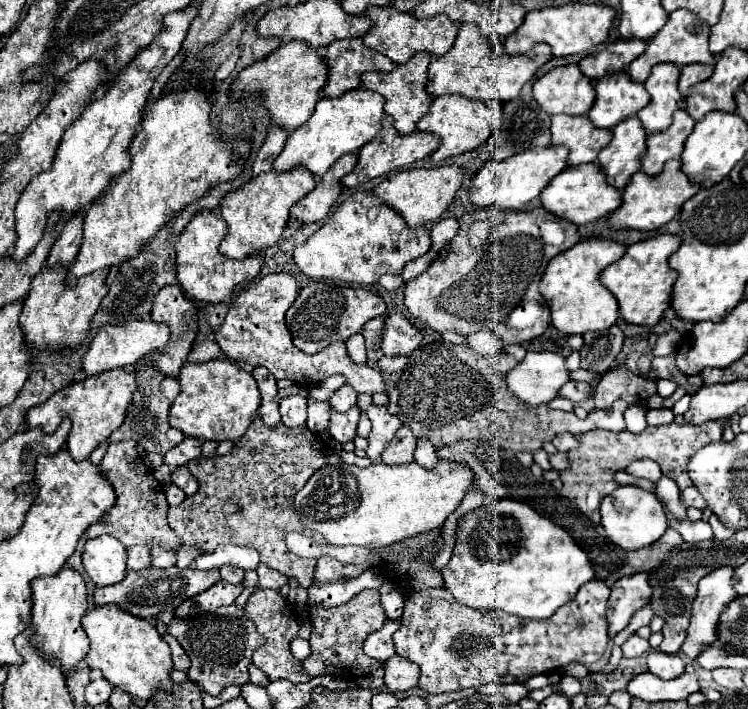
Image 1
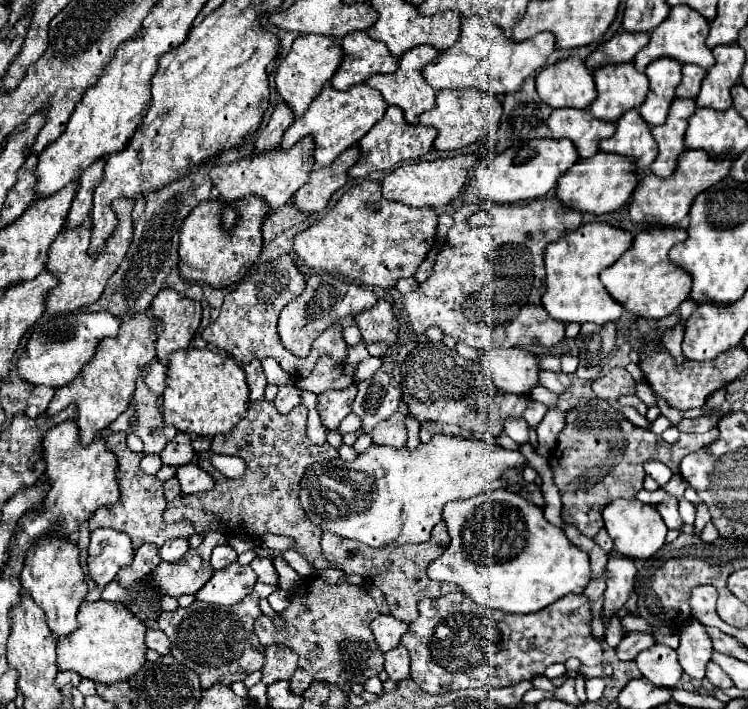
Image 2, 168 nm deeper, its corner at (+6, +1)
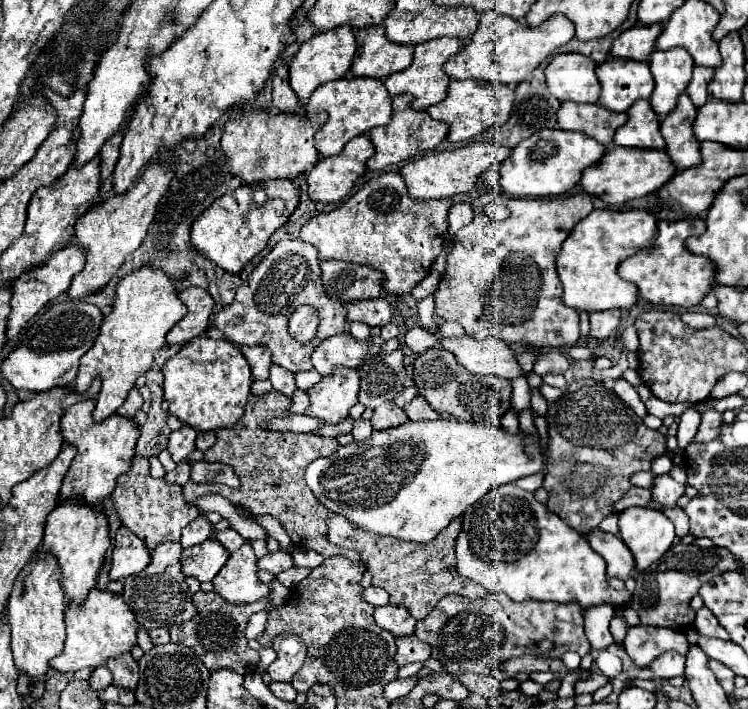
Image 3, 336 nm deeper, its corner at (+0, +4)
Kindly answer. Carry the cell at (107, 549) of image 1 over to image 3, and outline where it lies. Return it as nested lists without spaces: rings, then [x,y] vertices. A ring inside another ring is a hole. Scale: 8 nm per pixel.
[[[122,526],[114,540],[110,580],[120,580],[126,576],[138,574],[148,564],[150,564],[150,552],[144,546],[144,542],[140,542],[140,538],[136,538],[130,530]]]

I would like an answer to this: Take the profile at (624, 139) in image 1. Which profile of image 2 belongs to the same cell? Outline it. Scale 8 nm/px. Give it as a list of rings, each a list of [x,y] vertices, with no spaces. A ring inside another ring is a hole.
[[[632,109],[616,121],[616,133],[600,141],[600,151],[632,157],[638,175],[644,175],[652,165],[658,147],[650,135],[650,127],[646,125],[646,121],[642,121],[640,113]]]

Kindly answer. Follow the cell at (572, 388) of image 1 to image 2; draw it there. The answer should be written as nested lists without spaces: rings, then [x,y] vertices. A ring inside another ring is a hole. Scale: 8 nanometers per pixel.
[[[542,371],[540,385],[544,385],[546,389],[550,389],[556,395],[562,395],[564,391],[568,391],[572,387],[570,377],[566,373],[552,373],[552,371]]]

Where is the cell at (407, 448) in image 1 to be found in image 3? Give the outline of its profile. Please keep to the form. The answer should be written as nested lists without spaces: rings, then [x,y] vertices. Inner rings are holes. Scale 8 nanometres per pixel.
[[[384,402],[382,406],[378,406],[378,408],[374,410],[374,416],[370,418],[370,422],[372,422],[374,430],[384,430],[384,428],[394,428],[394,426],[398,426],[398,424],[408,422],[408,416],[406,416],[406,412],[404,412],[400,406],[396,406],[394,402]]]

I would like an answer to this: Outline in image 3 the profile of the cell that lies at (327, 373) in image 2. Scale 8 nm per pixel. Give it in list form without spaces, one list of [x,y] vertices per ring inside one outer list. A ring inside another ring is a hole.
[[[348,332],[326,338],[312,354],[312,366],[322,374],[332,374],[334,366],[358,368],[368,354],[368,342],[352,338]]]

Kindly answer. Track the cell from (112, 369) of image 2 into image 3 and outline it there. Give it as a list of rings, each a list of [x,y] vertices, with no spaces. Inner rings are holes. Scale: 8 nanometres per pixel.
[[[142,266],[134,272],[128,272],[116,286],[112,312],[104,316],[100,334],[94,346],[82,356],[80,370],[76,376],[76,390],[86,392],[90,382],[98,376],[102,378],[102,390],[96,398],[94,418],[104,420],[112,416],[128,396],[128,390],[136,382],[136,378],[148,372],[154,364],[152,350],[158,350],[166,344],[166,334],[170,328],[180,322],[186,314],[186,306],[178,298],[176,282],[154,266]]]

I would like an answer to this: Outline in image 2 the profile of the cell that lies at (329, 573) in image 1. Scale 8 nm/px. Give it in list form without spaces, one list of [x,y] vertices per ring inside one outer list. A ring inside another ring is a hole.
[[[438,523],[432,529],[432,537],[426,543],[418,543],[418,545],[386,545],[386,547],[366,547],[358,541],[350,541],[344,537],[338,537],[334,533],[324,533],[322,535],[322,555],[324,559],[334,565],[336,569],[344,571],[346,575],[364,575],[366,579],[370,579],[374,585],[378,585],[384,593],[386,593],[386,601],[390,607],[390,613],[404,621],[404,623],[412,623],[418,617],[418,601],[424,597],[440,597],[452,591],[460,591],[456,585],[444,583],[444,581],[432,581],[426,575],[428,565],[440,557],[446,549],[446,545],[450,543],[448,531],[444,523]]]

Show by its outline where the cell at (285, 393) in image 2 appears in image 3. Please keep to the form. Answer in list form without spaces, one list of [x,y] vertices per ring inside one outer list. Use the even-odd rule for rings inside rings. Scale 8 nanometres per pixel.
[[[272,364],[270,366],[270,382],[274,386],[274,390],[286,394],[286,396],[292,396],[292,392],[296,390],[296,384],[294,384],[294,374],[284,370],[282,366],[278,364]]]

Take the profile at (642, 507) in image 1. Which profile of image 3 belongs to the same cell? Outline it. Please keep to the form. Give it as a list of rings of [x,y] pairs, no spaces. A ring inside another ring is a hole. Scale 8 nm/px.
[[[628,508],[618,520],[620,538],[634,556],[634,568],[646,570],[664,556],[674,540],[672,522],[652,508]]]

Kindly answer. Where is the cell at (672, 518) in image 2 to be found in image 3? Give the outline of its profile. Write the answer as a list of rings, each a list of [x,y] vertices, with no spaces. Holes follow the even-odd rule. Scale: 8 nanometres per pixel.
[[[660,474],[652,484],[652,500],[664,506],[676,504],[676,500],[684,494],[684,484],[678,484],[670,478],[670,474]]]

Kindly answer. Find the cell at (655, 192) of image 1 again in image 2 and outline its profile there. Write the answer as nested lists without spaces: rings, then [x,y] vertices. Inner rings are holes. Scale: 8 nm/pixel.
[[[698,149],[684,151],[678,157],[678,165],[670,177],[662,179],[662,177],[654,177],[654,175],[644,175],[638,181],[638,185],[632,193],[630,207],[628,207],[630,219],[634,223],[640,223],[644,219],[654,217],[666,227],[678,227],[678,223],[688,215],[694,197],[698,193],[702,193],[704,189],[708,189],[710,185],[724,179],[728,175],[730,167],[732,167],[732,161],[706,161],[706,153],[698,153]]]

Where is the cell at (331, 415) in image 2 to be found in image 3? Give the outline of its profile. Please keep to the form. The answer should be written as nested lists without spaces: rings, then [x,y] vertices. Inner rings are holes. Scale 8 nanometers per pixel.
[[[338,366],[334,374],[324,376],[308,390],[310,406],[306,408],[306,416],[318,418],[322,424],[340,424],[348,418],[350,408],[358,402],[358,390],[358,370]]]

